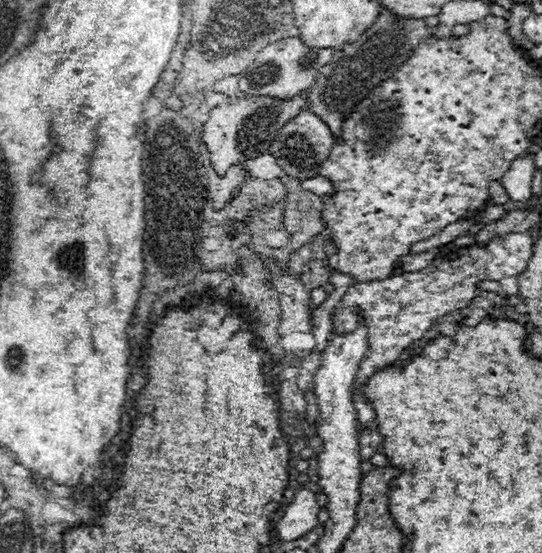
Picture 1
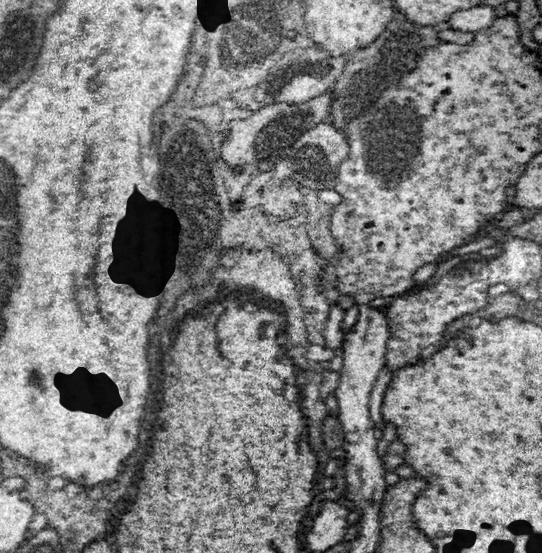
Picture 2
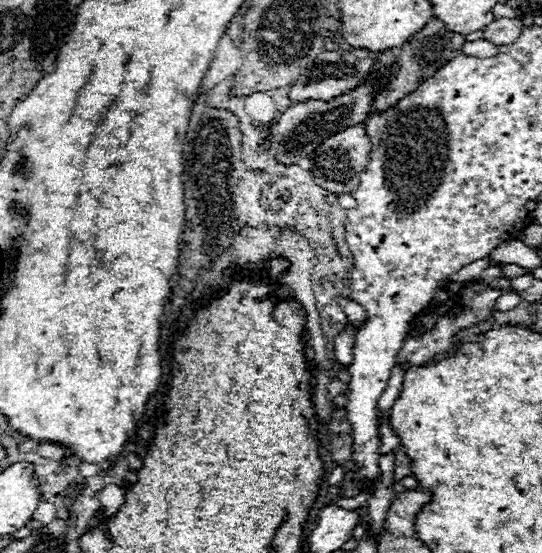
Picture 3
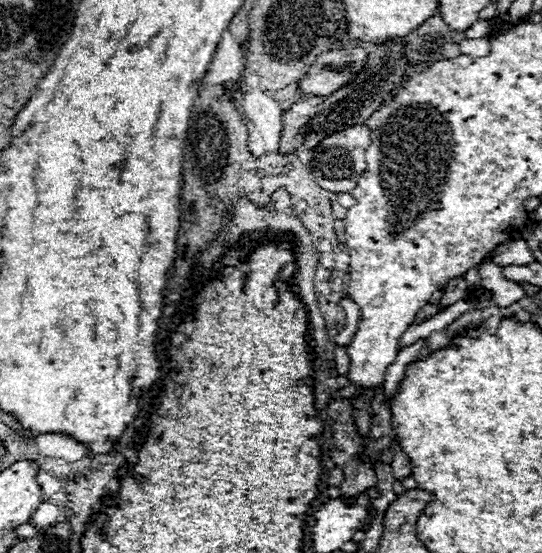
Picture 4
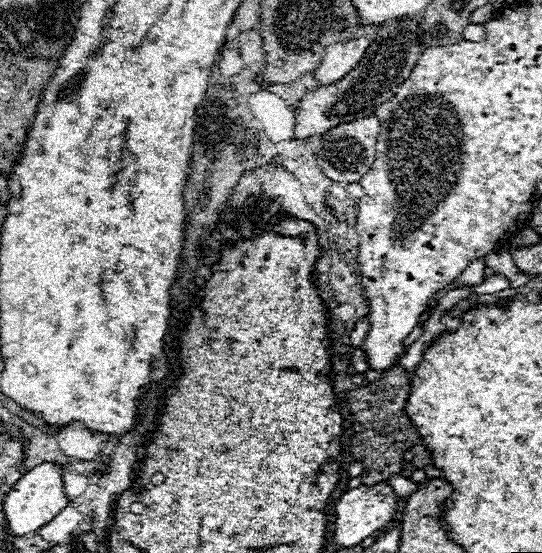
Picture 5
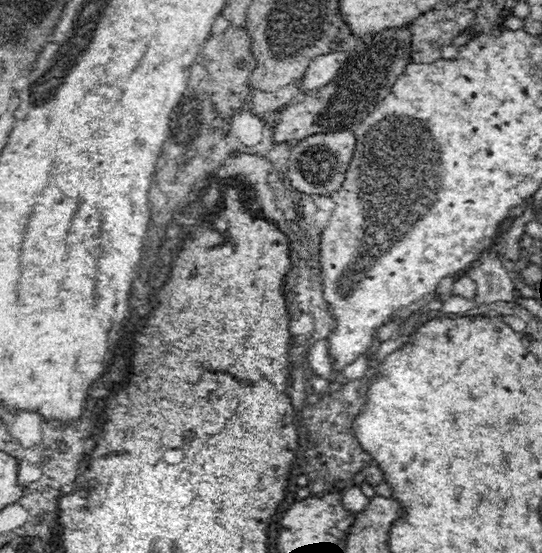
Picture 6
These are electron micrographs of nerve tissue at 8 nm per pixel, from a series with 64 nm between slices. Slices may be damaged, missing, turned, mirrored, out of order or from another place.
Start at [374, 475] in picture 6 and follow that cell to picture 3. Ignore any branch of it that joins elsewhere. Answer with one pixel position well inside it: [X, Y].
[402, 462]

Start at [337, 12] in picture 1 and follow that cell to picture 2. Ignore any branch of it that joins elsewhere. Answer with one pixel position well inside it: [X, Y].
[343, 13]

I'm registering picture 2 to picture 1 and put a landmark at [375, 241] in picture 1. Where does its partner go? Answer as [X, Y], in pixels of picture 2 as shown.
[393, 251]

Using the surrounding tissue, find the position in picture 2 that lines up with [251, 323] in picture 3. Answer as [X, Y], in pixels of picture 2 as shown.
[237, 323]

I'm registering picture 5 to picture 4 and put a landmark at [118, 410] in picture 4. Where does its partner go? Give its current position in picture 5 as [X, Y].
[137, 411]

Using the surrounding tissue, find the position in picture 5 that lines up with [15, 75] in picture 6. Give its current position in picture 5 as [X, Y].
[37, 81]

